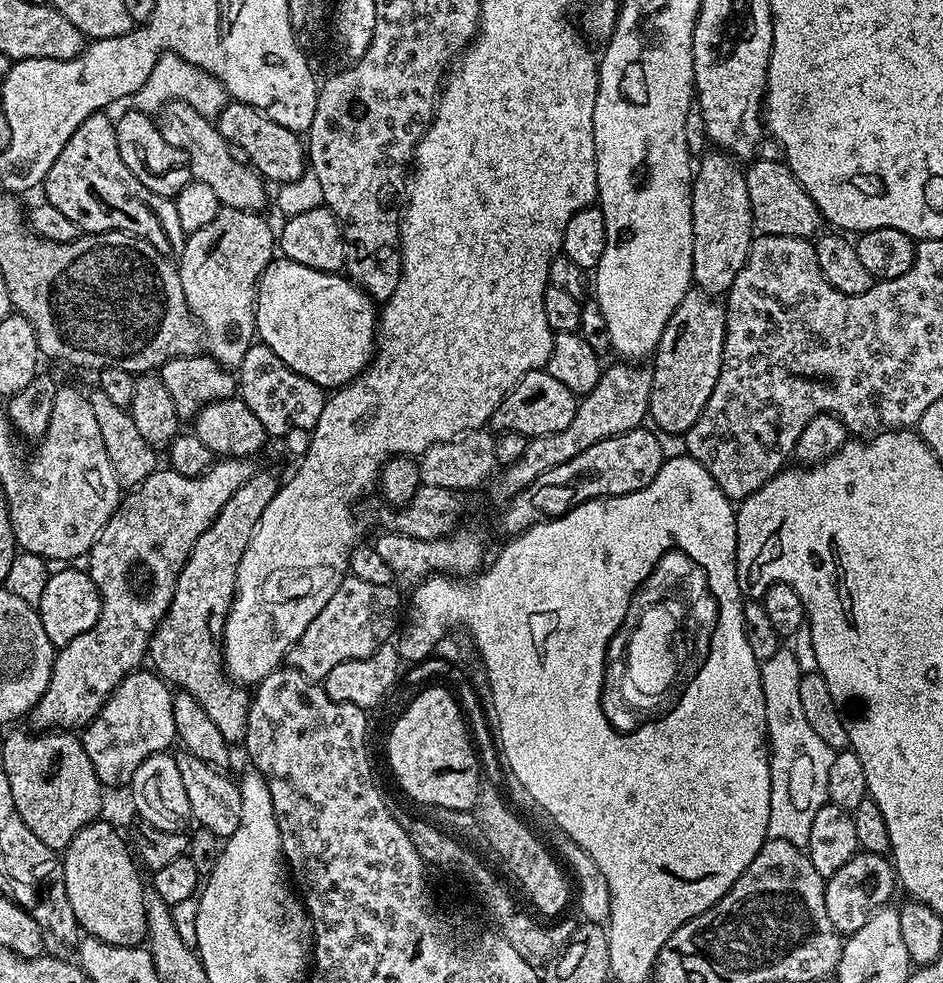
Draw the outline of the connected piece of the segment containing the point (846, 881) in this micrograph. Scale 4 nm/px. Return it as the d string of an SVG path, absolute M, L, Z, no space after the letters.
M858 850L832 876L824 881L826 894L826 914L830 914L830 922L841 934L851 934L862 930L877 908L885 907L892 896L892 891L897 891L898 881L894 871L894 864L887 855Z

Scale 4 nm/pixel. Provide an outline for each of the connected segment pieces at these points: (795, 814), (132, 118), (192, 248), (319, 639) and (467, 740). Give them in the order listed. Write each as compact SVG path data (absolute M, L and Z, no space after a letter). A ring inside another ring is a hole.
M805 626L790 638L792 652L782 646L760 665L762 694L766 698L766 726L768 747L772 762L772 793L770 794L770 822L768 834L773 840L807 845L814 814L828 803L826 778L830 778L830 762L836 752L806 722L802 702L798 695L798 682L802 673L816 671L816 655L810 630Z
M127 110L119 117L115 117L116 137L118 138L118 154L122 154L122 162L146 186L146 190L154 190L154 194L175 198L182 186L186 186L192 181L192 171L188 156L178 146L170 146L166 138L162 138L160 127L155 119L147 112L137 112Z
M221 207L214 222L202 226L202 230L187 233L184 249L178 258L182 294L186 294L188 309L204 333L207 355L225 370L239 369L242 358L246 358L246 350L250 350L257 339L256 287L266 266L274 258L274 228L272 232L271 226L262 217L260 212Z
M345 575L334 598L318 610L318 618L306 626L302 638L298 638L288 651L287 663L306 674L306 678L322 682L326 674L341 662L374 654L381 644L393 639L398 628L396 619L400 616L400 596L394 589L392 584L374 586L374 582L362 582L362 578Z
M428 686L420 691L424 690L425 692L418 693L408 705L403 705L404 720L400 720L400 728L394 729L392 758L386 763L387 767L396 775L401 790L410 799L417 800L420 804L429 804L432 808L449 808L452 812L470 811L471 813L479 798L482 769L478 753L472 742L470 729L466 723L466 717L457 697L447 687Z

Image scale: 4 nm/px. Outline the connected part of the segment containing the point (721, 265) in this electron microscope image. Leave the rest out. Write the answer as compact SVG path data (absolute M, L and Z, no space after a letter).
M723 150L705 151L694 168L692 278L699 291L717 298L723 297L734 278L738 278L738 270L742 270L754 239L750 194L746 194L744 174L745 169Z

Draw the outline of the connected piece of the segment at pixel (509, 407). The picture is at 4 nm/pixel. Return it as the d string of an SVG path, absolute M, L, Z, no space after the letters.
M547 370L527 372L518 383L511 388L502 398L502 402L494 410L490 421L493 433L517 432L529 438L533 436L545 436L546 434L558 434L558 430L566 430L574 419L578 398L554 374Z

